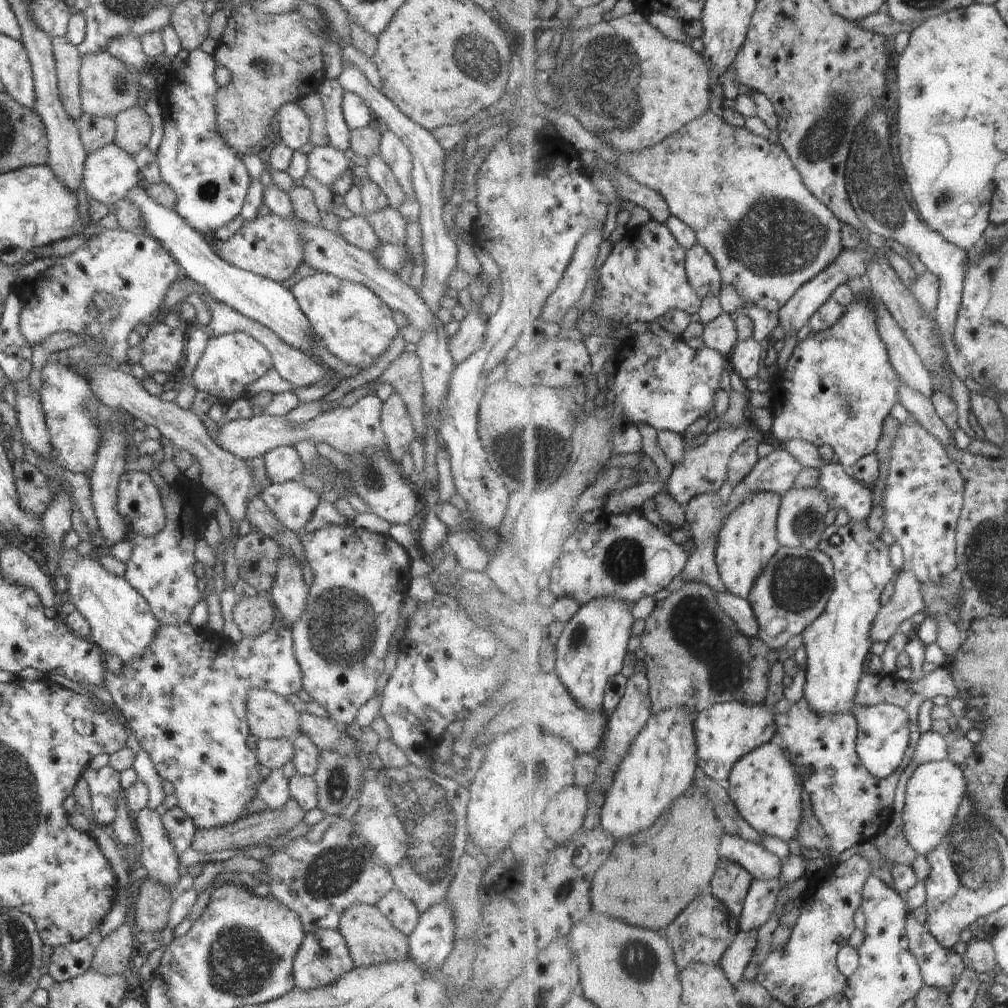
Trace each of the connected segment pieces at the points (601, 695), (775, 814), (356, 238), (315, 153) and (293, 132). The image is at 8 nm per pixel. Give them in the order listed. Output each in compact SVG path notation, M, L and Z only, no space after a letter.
M608 596L592 600L570 620L558 642L557 673L574 698L590 712L605 711L606 691L626 664L636 621L632 610L633 605L622 598Z
M775 740L757 748L756 751L750 752L734 767L728 785L731 797L734 799L740 814L756 830L759 830L762 834L780 838L784 842L800 838L802 820L806 818L805 777L804 772L798 768L798 764L793 762L788 752L786 752L784 744Z
M364 215L342 219L338 222L338 228L342 232L341 237L346 242L364 252L368 252L368 254L373 255L380 246L378 234L372 230L368 218L365 218Z
M332 145L314 147L307 155L310 176L314 176L324 186L330 186L338 176L353 167L345 152L338 152Z
M288 102L282 104L276 112L278 120L278 137L294 152L300 150L310 138L309 118L304 114L304 110L298 106L298 102Z

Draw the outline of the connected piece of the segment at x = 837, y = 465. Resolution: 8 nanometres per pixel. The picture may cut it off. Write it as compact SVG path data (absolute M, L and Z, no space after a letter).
M838 461L830 462L820 470L817 487L826 492L830 506L836 510L847 510L854 522L868 520L876 504L873 485L854 478L851 471Z

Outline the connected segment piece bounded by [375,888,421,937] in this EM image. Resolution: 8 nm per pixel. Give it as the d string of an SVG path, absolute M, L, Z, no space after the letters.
M392 888L376 904L376 908L390 920L390 924L407 937L412 934L421 913L416 904L398 889Z

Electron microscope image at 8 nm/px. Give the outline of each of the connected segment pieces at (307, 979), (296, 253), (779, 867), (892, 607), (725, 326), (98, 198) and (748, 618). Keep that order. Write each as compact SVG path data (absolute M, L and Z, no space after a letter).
M324 928L316 932L308 932L305 934L293 960L295 988L310 990L310 988L322 988L322 986L334 984L336 980L340 980L352 968L354 968L354 961L340 932L337 930L324 930Z
M276 214L258 215L252 222L242 222L240 230L228 240L215 240L210 246L215 250L216 256L228 262L230 266L253 272L254 274L279 282L290 278L294 270L302 264L302 232L300 232L300 218L282 220Z
M738 834L722 836L724 861L745 865L758 880L778 880L783 875L783 859L767 850L764 845L744 840Z
M905 567L897 577L895 593L891 601L882 607L878 622L874 624L874 643L890 642L900 630L902 622L914 618L918 612L929 612L929 603L924 600L920 578Z
M722 312L705 327L703 340L706 346L731 357L740 341L737 321L734 321L731 314Z
M110 142L90 154L86 153L83 179L87 198L106 206L117 205L134 186L143 185L139 172L134 156L130 156L122 148L118 148L118 144L114 144L114 142Z
M716 589L718 602L726 612L732 614L737 620L741 630L748 637L760 636L760 622L754 606L749 600L745 600L735 594L728 594L724 589Z

